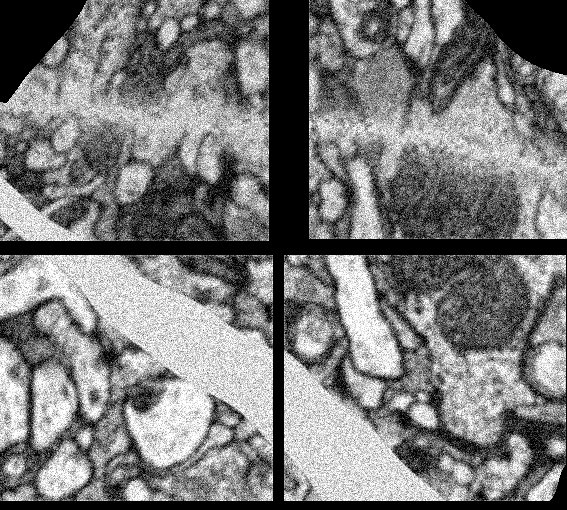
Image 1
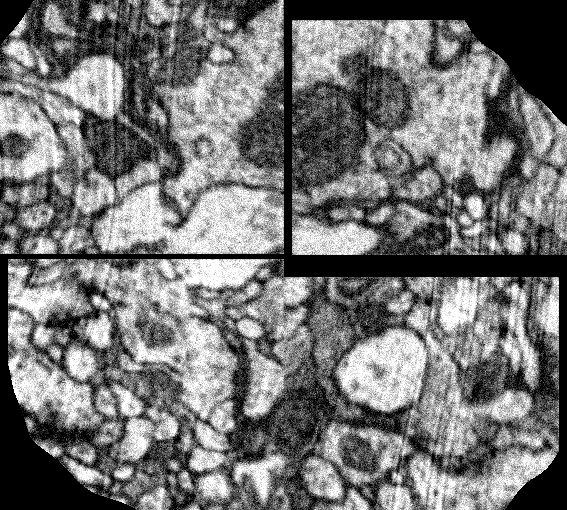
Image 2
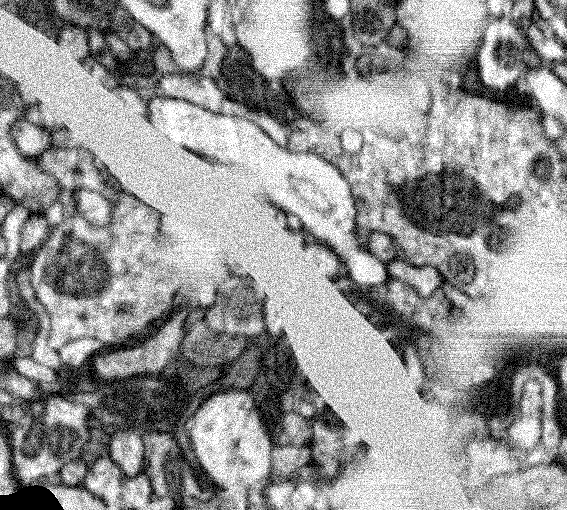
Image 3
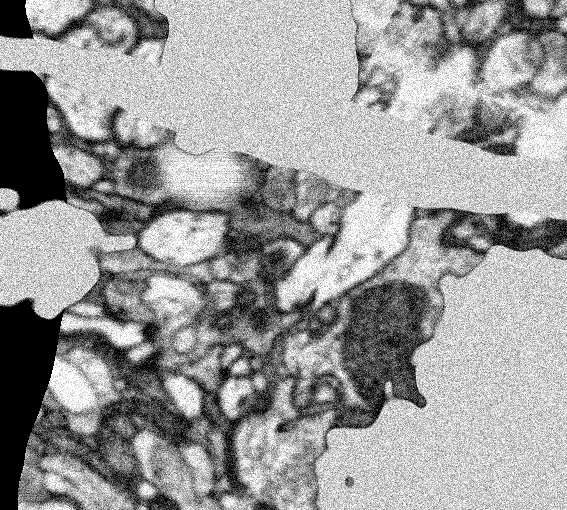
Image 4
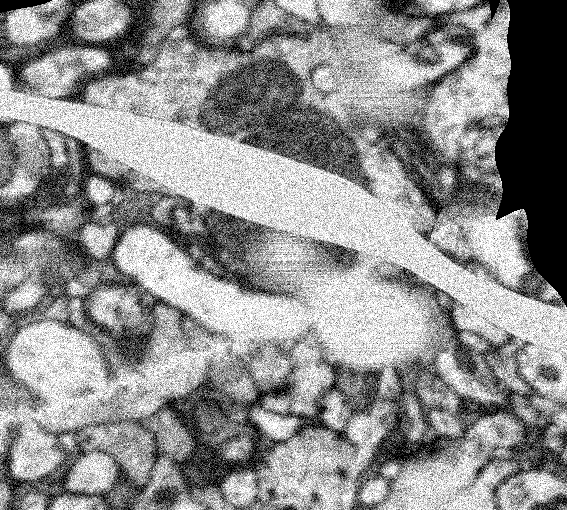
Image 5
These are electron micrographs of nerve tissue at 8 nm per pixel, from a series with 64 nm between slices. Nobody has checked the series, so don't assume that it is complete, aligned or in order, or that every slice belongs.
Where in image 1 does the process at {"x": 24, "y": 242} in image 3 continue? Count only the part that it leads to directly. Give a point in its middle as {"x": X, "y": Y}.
{"x": 167, "y": 33}

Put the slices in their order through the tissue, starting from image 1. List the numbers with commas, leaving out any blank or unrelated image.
1, 5, 4, 2, 3

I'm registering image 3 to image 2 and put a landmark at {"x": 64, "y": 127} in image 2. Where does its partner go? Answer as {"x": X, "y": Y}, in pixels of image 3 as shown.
{"x": 211, "y": 33}

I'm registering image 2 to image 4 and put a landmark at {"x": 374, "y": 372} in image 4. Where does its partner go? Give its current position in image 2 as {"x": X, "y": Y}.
{"x": 335, "y": 136}

